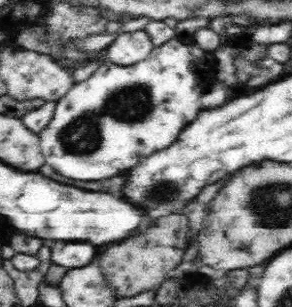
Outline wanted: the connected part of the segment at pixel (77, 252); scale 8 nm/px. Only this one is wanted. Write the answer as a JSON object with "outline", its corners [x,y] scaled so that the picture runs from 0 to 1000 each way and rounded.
{"outline":[[[154,779],[154,801],[168,808],[164,840],[182,860],[253,873],[253,866],[295,866],[295,853],[322,847],[329,808],[315,795],[288,795],[274,785],[182,785]]]}

